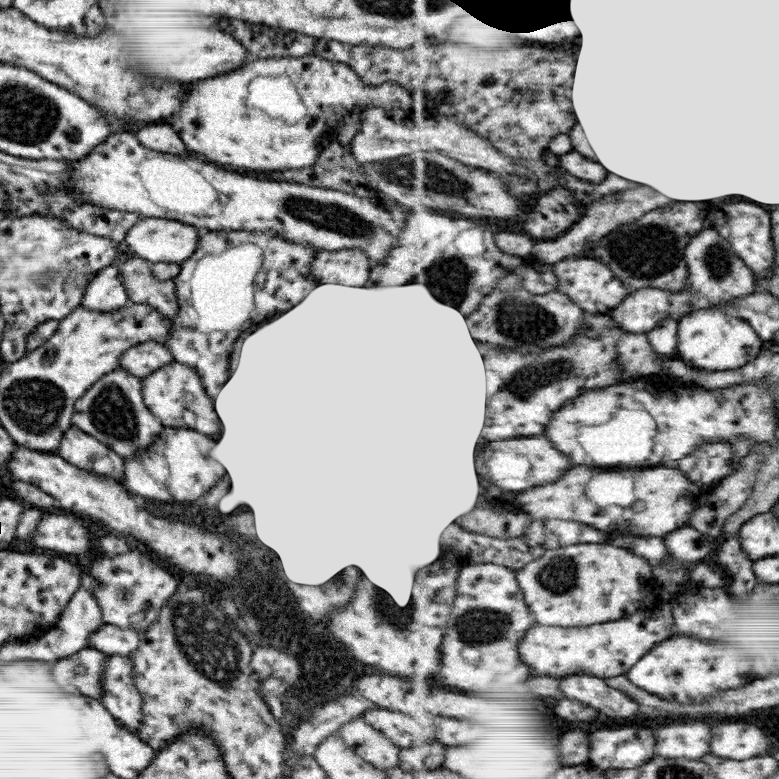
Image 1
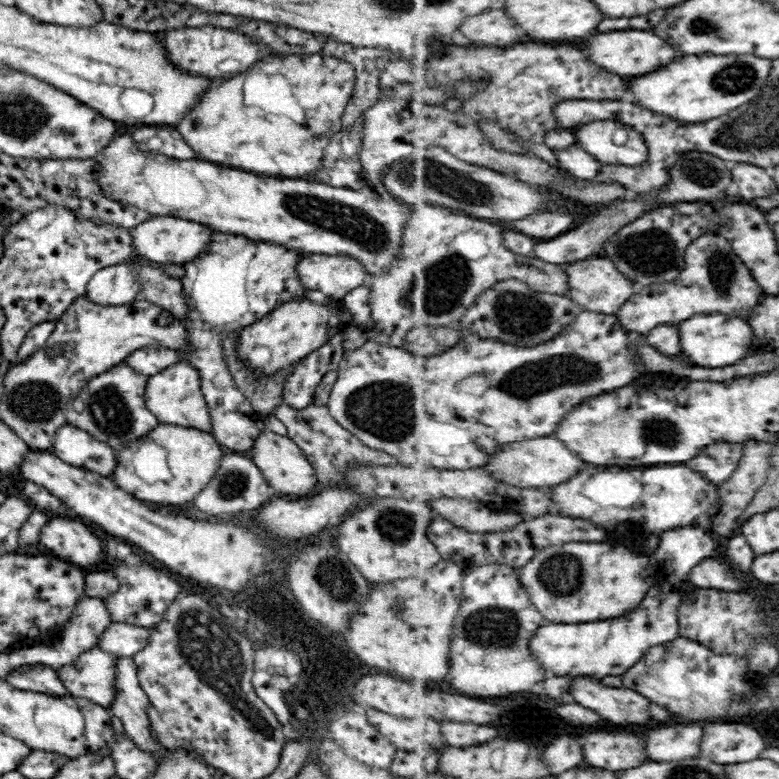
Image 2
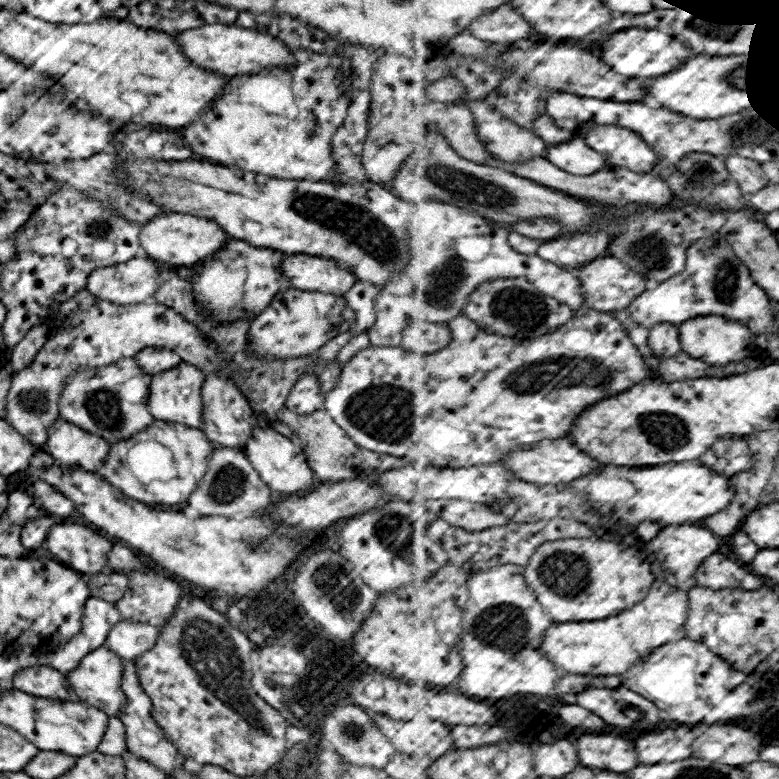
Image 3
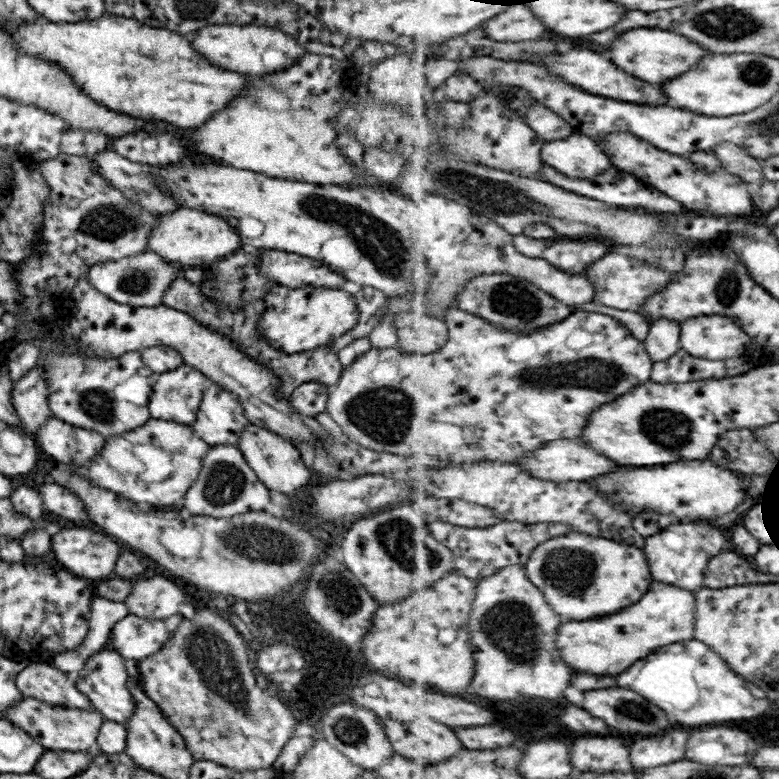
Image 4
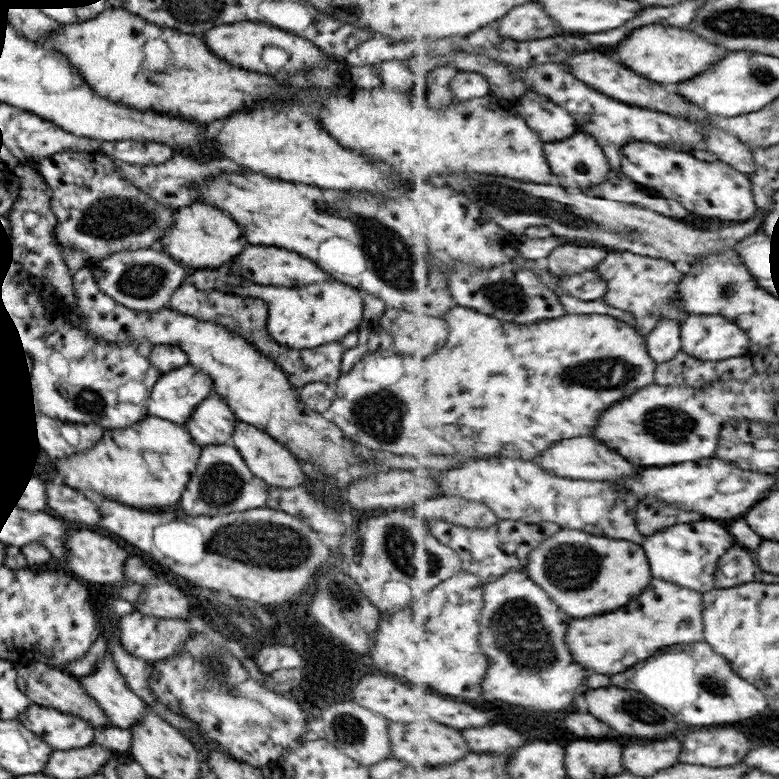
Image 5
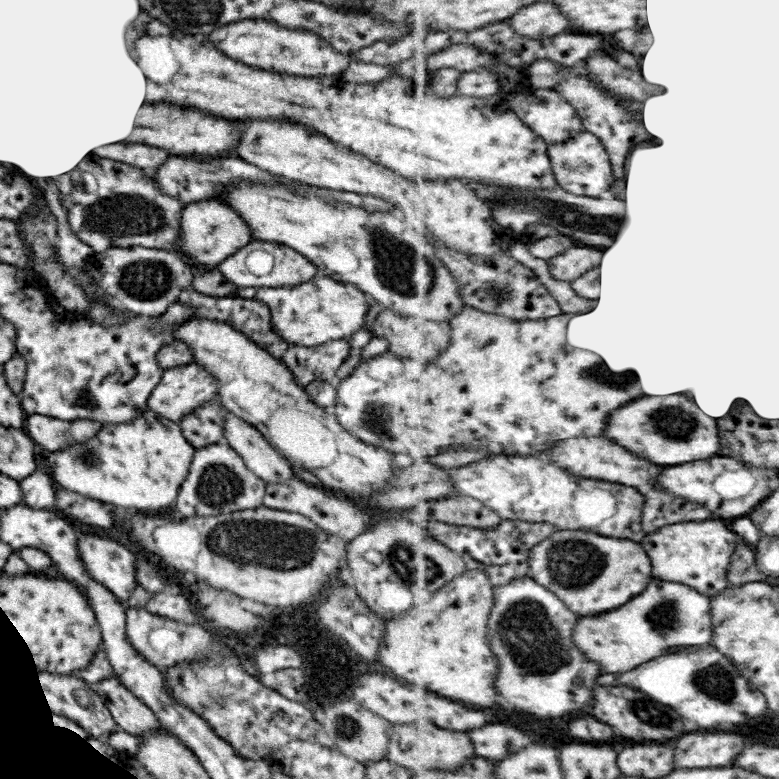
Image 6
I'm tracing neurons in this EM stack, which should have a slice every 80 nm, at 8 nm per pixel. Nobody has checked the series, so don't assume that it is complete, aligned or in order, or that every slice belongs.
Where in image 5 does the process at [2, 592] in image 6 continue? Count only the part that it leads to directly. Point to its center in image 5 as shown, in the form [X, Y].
[19, 616]

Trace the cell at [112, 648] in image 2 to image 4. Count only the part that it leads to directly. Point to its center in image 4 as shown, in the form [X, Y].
[135, 638]

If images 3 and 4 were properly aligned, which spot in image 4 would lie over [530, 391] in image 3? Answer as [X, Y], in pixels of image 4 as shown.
[530, 391]

